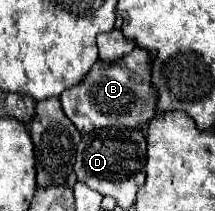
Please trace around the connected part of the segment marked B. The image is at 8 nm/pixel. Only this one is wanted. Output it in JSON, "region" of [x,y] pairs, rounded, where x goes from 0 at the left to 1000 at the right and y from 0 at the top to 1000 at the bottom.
{"region":[[[628,223],[619,251],[581,261],[526,308],[451,289],[395,355],[395,374],[302,431],[274,479],[302,545],[340,573],[367,630],[423,630],[460,602],[674,602],[712,564],[730,479],[730,441],[693,403],[693,261],[665,232]]]}

